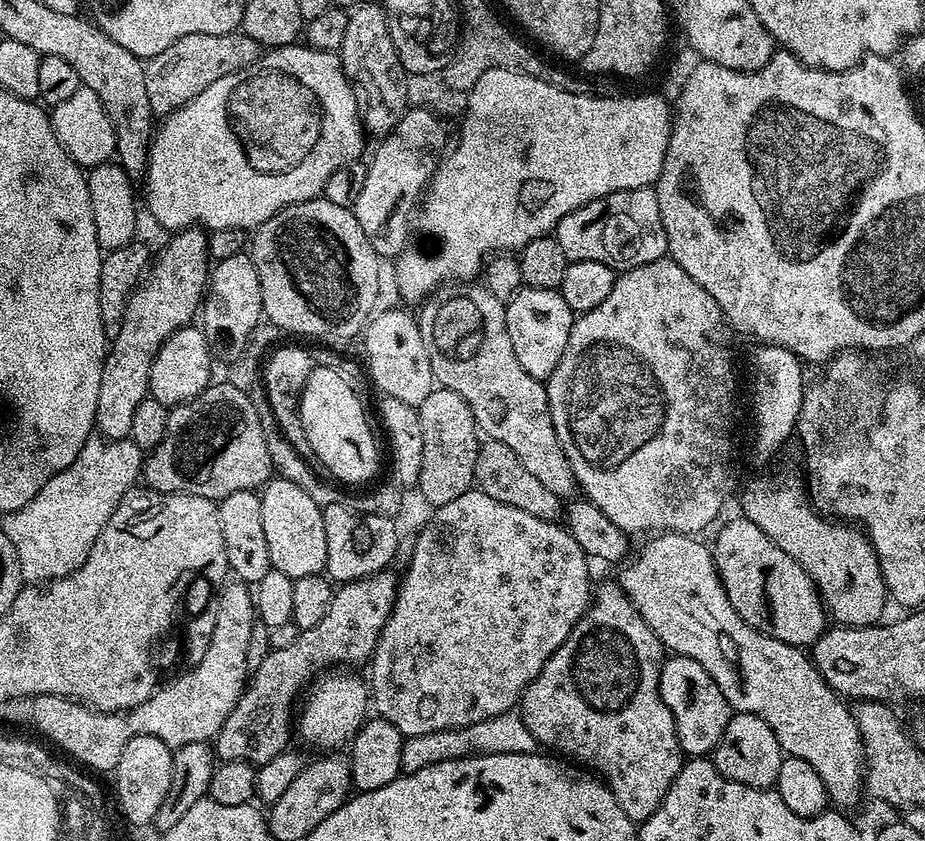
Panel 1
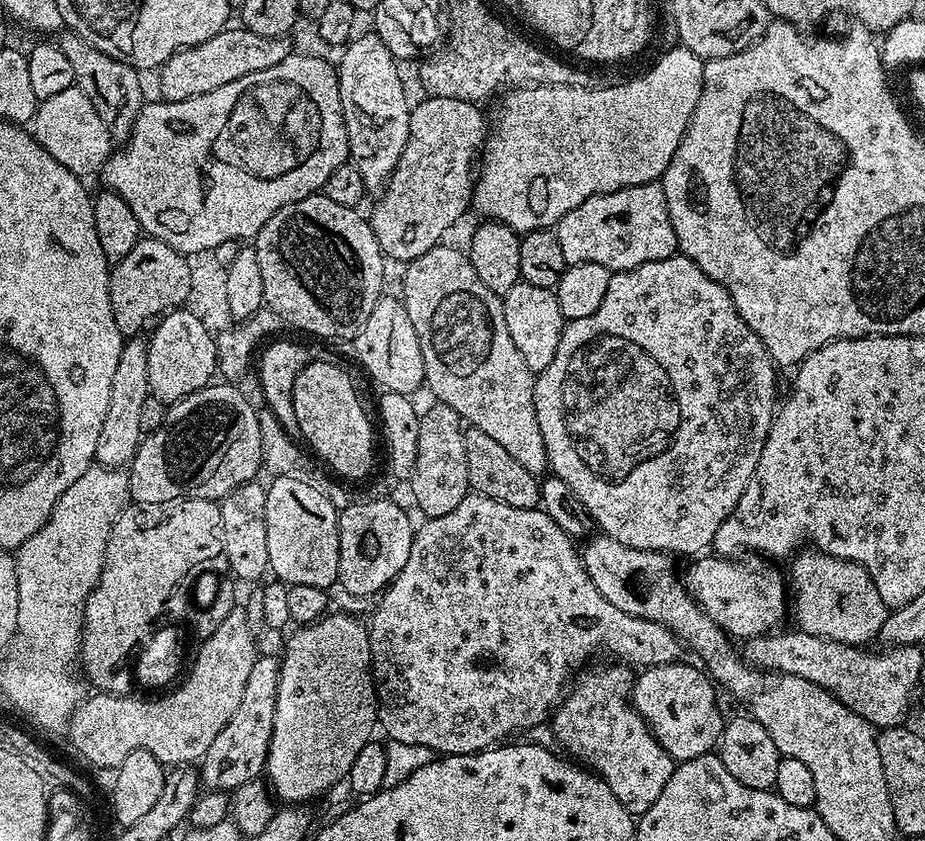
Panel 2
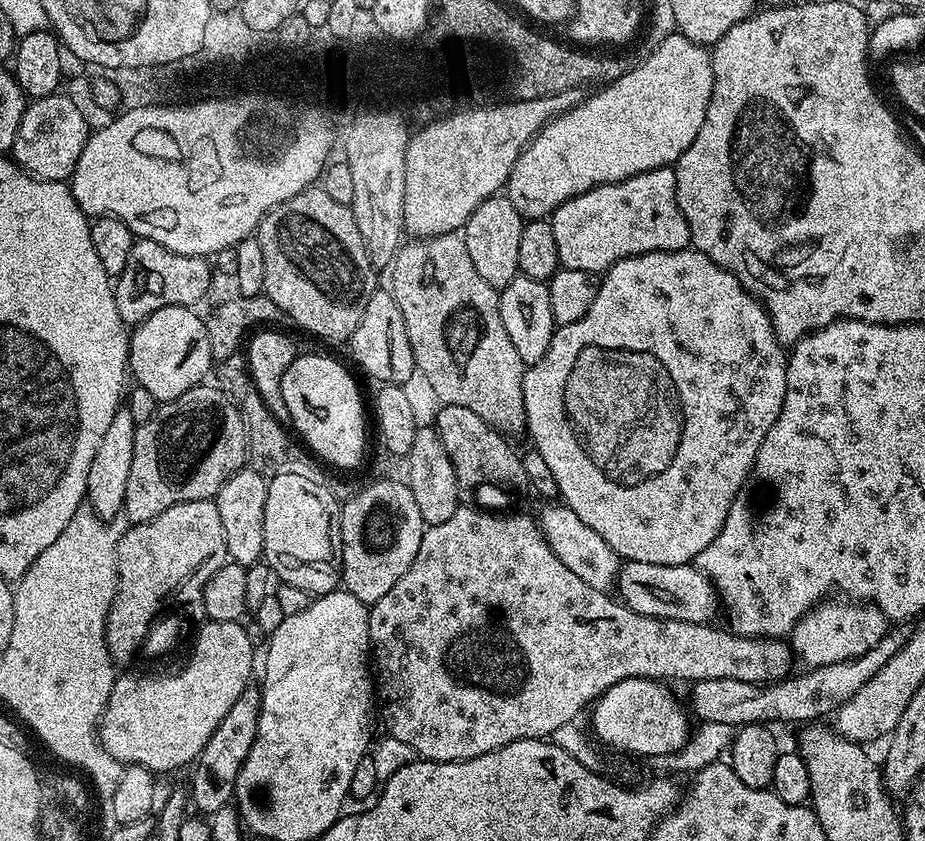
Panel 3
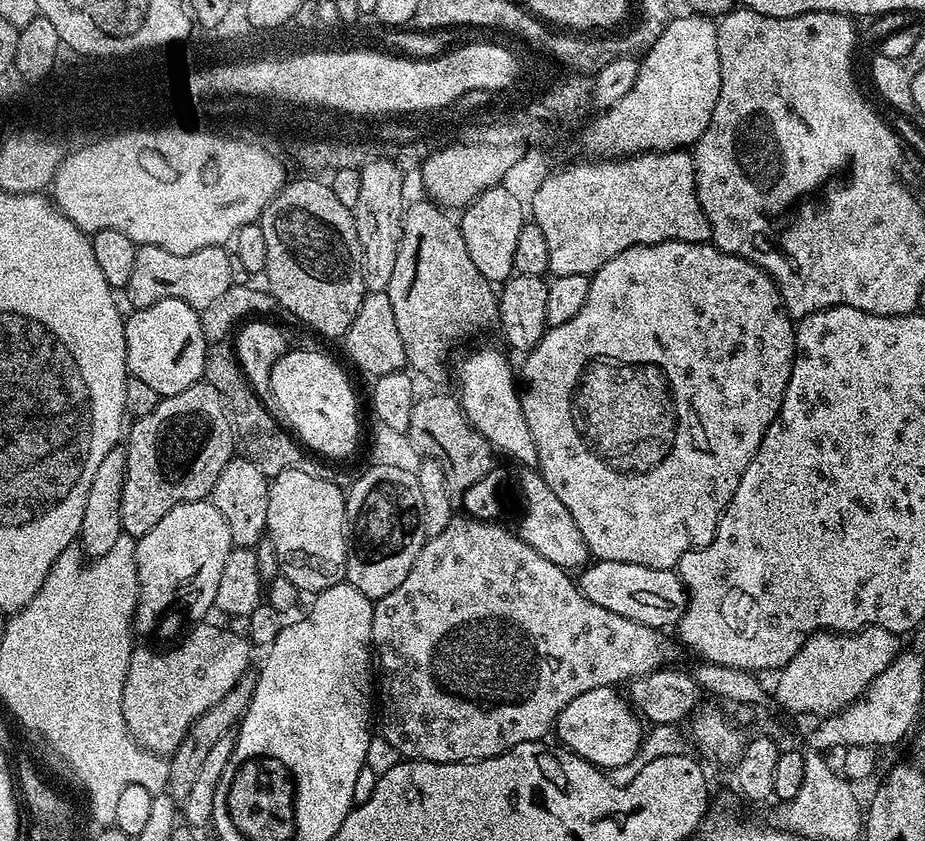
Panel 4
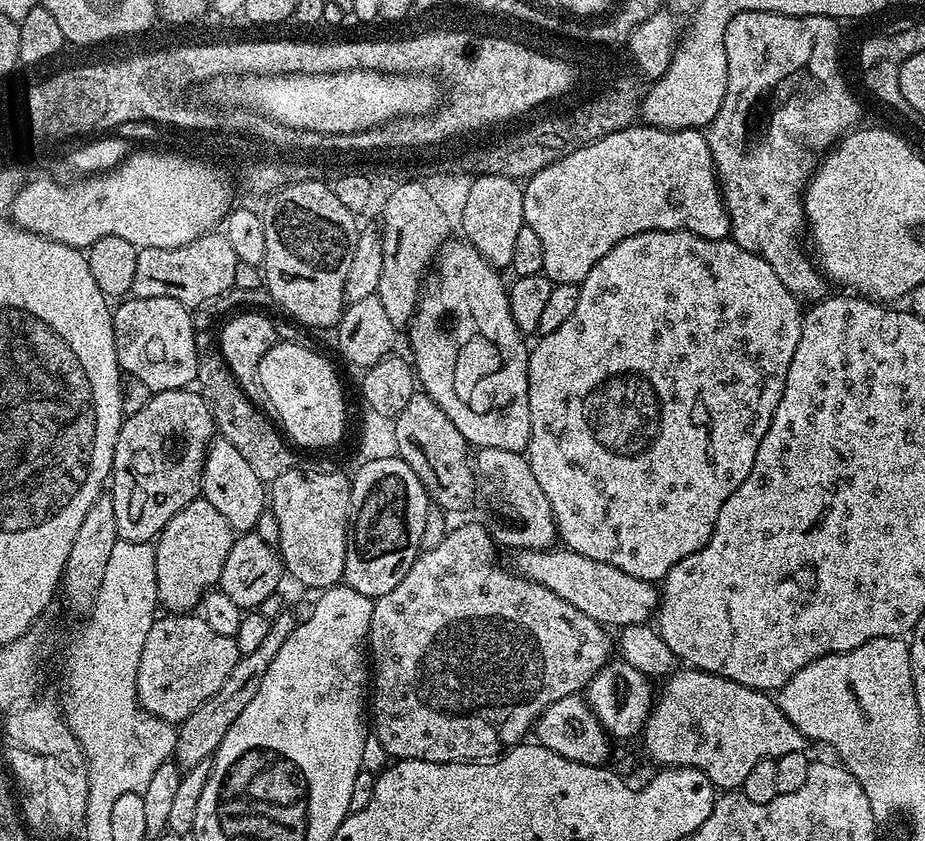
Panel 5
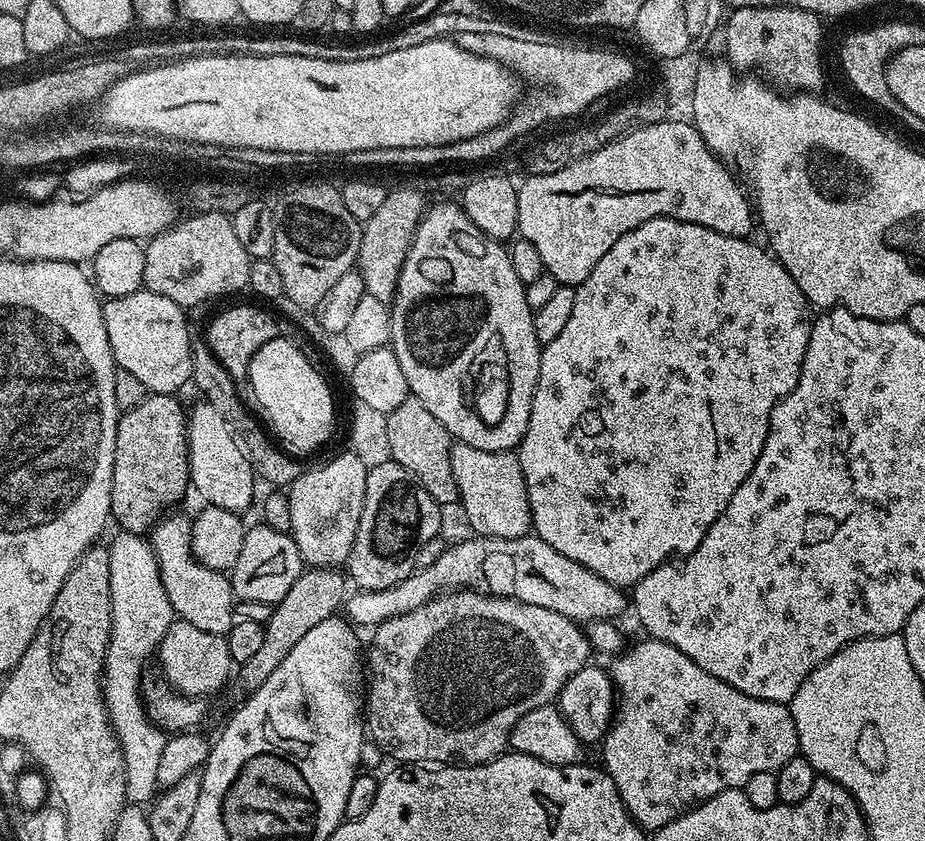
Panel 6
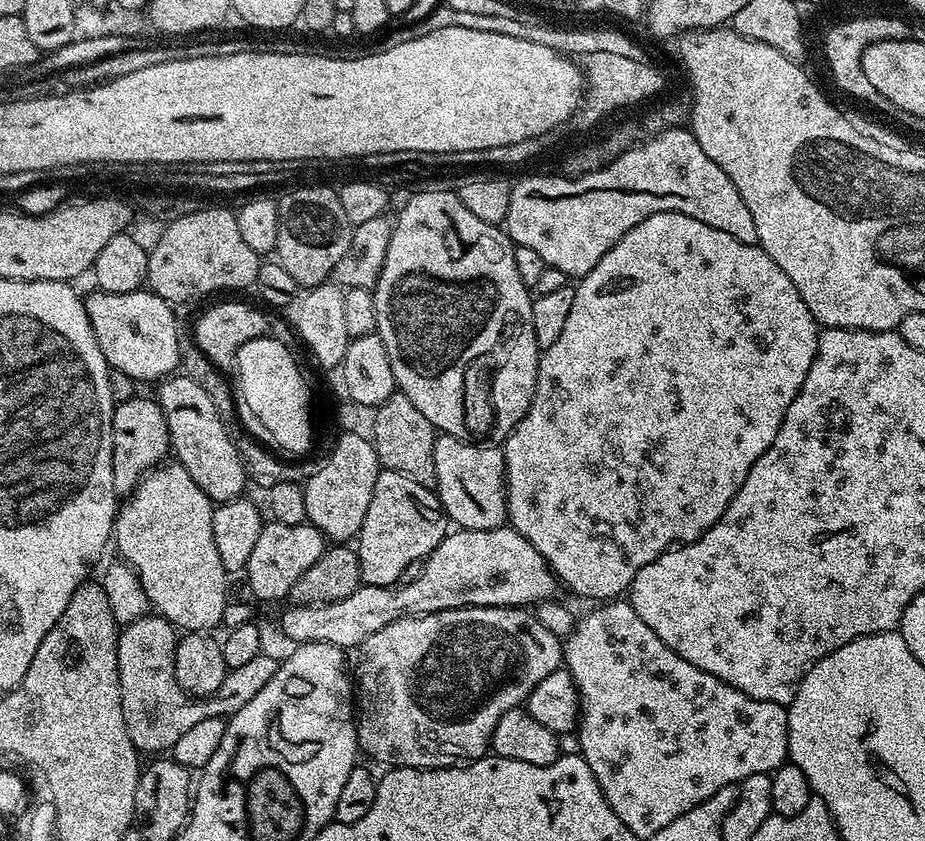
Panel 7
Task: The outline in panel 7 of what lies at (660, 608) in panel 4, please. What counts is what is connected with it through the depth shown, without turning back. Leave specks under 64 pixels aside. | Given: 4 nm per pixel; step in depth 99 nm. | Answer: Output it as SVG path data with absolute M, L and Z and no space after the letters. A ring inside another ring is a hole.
M511 526L494 530L470 530L461 528L449 531L442 542L422 563L422 574L418 578L401 583L399 586L379 588L373 584L361 583L360 587L350 594L350 598L342 598L338 602L317 604L315 606L291 606L280 616L280 628L296 644L310 642L326 642L345 650L359 649L361 644L370 638L370 634L378 634L382 626L390 626L403 616L425 616L431 612L441 612L451 608L519 608L521 606L537 606L544 601L551 601L557 594L558 581L552 568L514 530Z

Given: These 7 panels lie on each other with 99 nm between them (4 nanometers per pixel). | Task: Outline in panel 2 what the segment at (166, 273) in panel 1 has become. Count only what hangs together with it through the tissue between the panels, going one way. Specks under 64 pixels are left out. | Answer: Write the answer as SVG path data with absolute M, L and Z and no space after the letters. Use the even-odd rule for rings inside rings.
M132 338L125 343L114 369L114 383L110 385L110 406L106 409L106 422L102 422L102 431L98 433L98 450L95 463L105 468L123 469L132 463L138 450L142 433L138 426L142 419L142 402L150 394L148 391L148 371L146 358L148 345L143 339Z

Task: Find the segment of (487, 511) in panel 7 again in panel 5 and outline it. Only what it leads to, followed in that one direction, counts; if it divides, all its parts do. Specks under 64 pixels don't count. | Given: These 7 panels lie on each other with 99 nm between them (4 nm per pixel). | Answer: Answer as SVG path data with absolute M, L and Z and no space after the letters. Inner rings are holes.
M476 448L474 467L478 481L478 492L484 496L484 504L493 516L487 525L488 533L501 549L523 550L525 548L550 548L557 543L556 519L550 510L550 502L524 452Z

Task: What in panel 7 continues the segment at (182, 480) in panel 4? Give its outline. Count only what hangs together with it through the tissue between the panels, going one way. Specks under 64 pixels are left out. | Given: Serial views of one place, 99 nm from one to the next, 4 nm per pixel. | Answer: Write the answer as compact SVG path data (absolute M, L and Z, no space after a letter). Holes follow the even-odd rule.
M143 394L131 396L112 409L112 469L117 497L131 496L143 476L169 459L172 439L166 418L155 399L147 400Z

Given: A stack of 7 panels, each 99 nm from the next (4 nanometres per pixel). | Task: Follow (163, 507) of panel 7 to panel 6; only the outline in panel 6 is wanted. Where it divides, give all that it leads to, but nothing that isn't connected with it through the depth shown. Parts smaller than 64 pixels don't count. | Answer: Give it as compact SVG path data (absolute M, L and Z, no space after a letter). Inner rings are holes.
M176 514L165 515L150 532L150 543L160 567L166 598L170 598L172 611L179 619L190 622L190 626L198 626L198 630L206 630L206 634L227 637L234 623L231 579L196 560L190 551L189 517L172 515Z

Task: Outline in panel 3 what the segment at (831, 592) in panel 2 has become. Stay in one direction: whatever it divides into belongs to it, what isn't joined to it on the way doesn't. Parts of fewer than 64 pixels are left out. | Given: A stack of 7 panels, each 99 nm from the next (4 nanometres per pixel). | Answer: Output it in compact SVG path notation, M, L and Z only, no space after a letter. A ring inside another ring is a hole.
M844 598L829 599L811 608L794 626L790 634L790 646L797 657L808 663L809 669L820 668L824 664L834 664L852 660L866 654L868 650L888 633L890 621L873 604L849 602Z

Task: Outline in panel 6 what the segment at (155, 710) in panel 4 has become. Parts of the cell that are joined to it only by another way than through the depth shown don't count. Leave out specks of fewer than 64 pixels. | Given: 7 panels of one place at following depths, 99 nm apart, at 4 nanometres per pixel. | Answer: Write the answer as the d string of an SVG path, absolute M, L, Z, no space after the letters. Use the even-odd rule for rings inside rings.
M179 618L173 619L172 624L166 630L166 634L160 639L158 657L160 656L160 668L163 679L167 680L181 696L211 697L211 692L216 692L224 683L229 683L234 672L234 665L230 658L227 639L218 634L206 634L206 630L198 630L198 626L190 626L190 622Z

